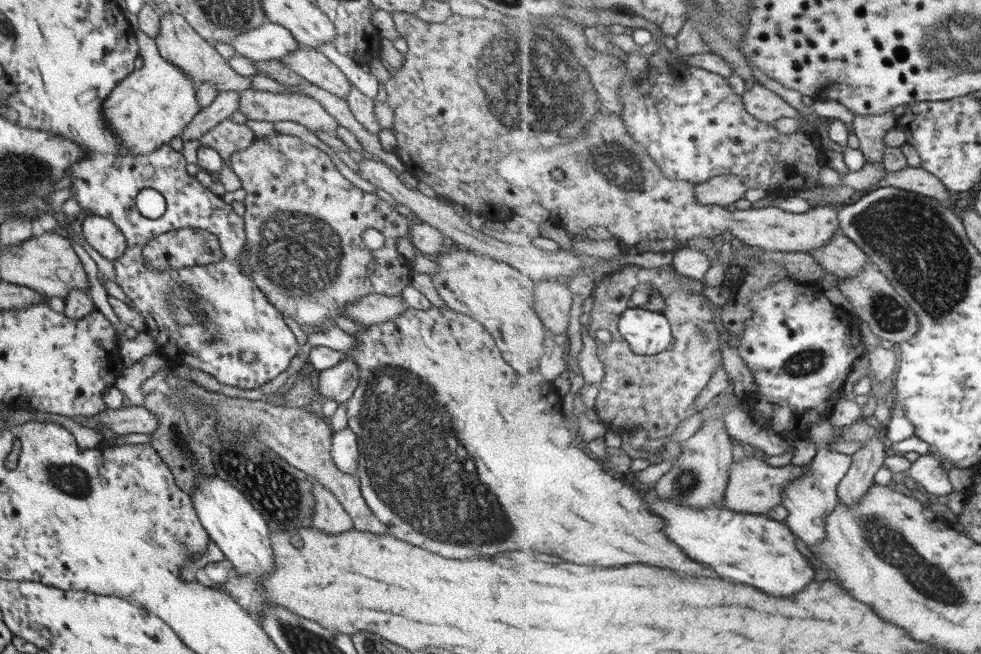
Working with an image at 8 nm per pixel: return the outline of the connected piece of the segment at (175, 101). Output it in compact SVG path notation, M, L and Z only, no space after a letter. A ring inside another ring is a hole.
M138 28L134 45L143 61L139 69L122 78L104 98L102 118L112 134L118 135L127 155L147 155L185 130L193 115L201 110L195 96L195 82L176 66L169 64L156 49L155 41Z

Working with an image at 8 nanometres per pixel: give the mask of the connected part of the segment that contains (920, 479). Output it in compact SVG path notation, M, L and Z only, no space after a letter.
M920 455L906 474L929 497L946 496L953 492L949 474L941 465L939 457L937 459L937 455Z

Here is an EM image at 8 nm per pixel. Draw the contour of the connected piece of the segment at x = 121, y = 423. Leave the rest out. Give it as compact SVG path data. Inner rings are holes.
M142 405L119 407L115 411L106 408L96 416L102 425L118 437L128 434L149 435L153 433L153 428L157 428L156 424L158 424L156 421L158 418Z

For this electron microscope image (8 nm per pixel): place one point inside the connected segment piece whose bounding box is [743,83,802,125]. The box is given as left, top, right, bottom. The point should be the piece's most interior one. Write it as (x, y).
(764, 104)

